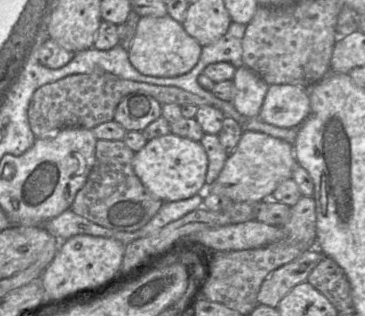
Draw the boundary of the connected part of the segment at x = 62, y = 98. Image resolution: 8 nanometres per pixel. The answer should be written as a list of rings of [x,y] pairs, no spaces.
[[[94,69],[91,73],[72,74],[39,87],[33,93],[28,106],[29,125],[36,139],[51,138],[66,128],[93,129],[99,124],[113,120],[120,101],[134,92],[147,93],[160,104],[208,105],[208,101],[204,98],[178,87],[136,82],[123,79],[105,69]]]

